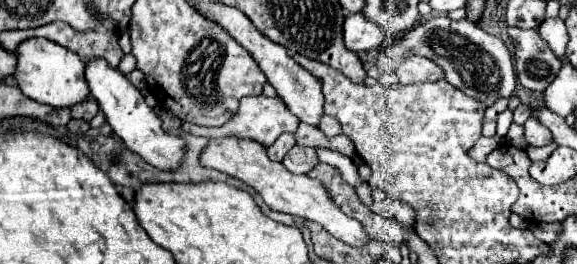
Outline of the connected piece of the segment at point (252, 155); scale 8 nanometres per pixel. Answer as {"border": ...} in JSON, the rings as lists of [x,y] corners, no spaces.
{"border":[[[237,136],[211,138],[209,144],[203,148],[203,152],[199,156],[199,162],[205,168],[213,168],[213,170],[225,172],[225,174],[245,182],[247,186],[251,186],[253,190],[257,190],[261,194],[261,198],[265,200],[265,204],[271,210],[287,212],[287,214],[293,214],[293,216],[299,216],[299,218],[305,218],[305,220],[319,222],[335,238],[339,238],[339,240],[343,240],[343,242],[347,242],[351,246],[361,246],[361,244],[365,244],[369,240],[365,230],[363,230],[363,226],[355,218],[349,218],[347,214],[343,214],[331,202],[325,186],[319,180],[313,180],[313,178],[309,178],[305,174],[295,176],[295,174],[287,172],[281,162],[269,160],[267,148],[263,144],[259,144],[259,142],[253,142],[249,138],[243,140],[243,138],[237,138]]]}

